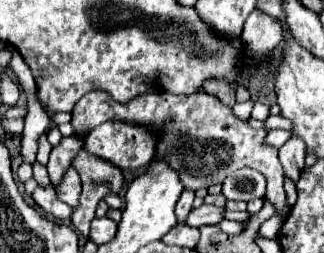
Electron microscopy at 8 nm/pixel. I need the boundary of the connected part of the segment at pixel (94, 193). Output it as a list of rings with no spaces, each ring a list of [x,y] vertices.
[[[80,150],[70,166],[76,168],[80,178],[82,178],[80,206],[74,208],[70,220],[78,228],[78,232],[88,236],[90,214],[94,214],[98,202],[106,194],[118,194],[122,190],[124,176],[108,160],[96,158],[94,154],[88,154],[86,150]]]

